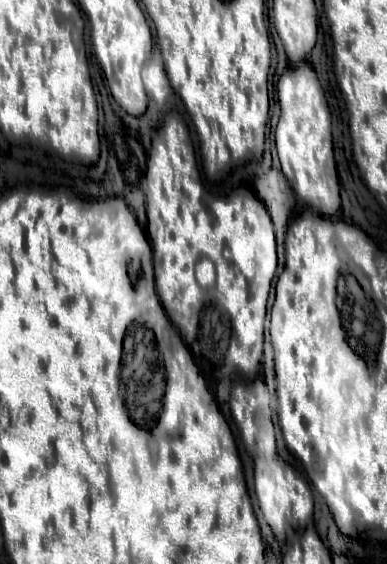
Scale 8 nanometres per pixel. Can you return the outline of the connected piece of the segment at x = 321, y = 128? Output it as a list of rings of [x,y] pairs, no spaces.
[[[309,62],[291,66],[277,82],[277,96],[281,118],[275,130],[275,144],[281,160],[283,174],[293,186],[295,196],[307,206],[321,212],[321,216],[335,216],[341,206],[337,166],[333,158],[331,112],[325,102],[315,68]]]

